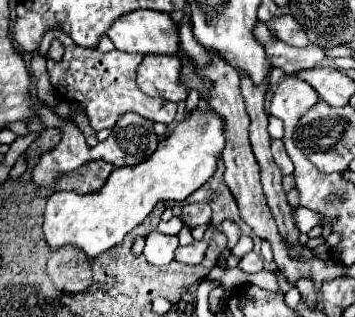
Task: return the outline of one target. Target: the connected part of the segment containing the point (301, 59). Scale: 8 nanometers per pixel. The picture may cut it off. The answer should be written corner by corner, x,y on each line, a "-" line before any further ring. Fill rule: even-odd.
257,23
255,35
263,43
263,47
267,49
271,65
281,67
287,75
295,73
297,69
311,69
311,67
319,65
321,59
325,57
323,49
317,45
309,45
305,49
293,49
293,47
285,45
275,35
271,35
271,31
267,29
265,23

